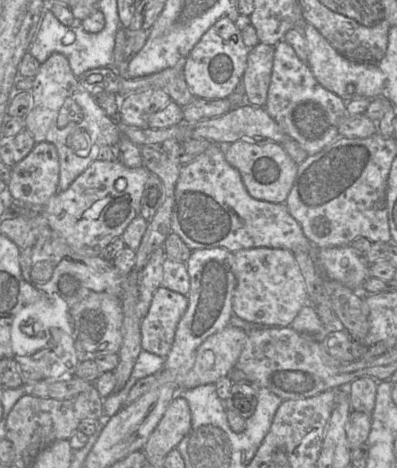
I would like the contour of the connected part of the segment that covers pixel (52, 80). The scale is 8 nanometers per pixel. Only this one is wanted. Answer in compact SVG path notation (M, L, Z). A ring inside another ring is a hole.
M53 53L44 63L40 64L37 74L33 77L33 85L31 88L31 108L27 115L24 117L24 125L25 129L27 129L34 141L36 143L40 142L49 142L52 143L58 153L59 158L59 181L58 181L58 191L64 191L66 190L70 184L96 159L98 159L99 151L104 146L113 146L118 143L121 136L128 137L132 143L134 143L137 146L144 146L144 145L161 145L164 141L183 141L183 140L193 140L193 139L184 139L184 124L177 125L177 126L170 126L167 128L162 129L151 129L151 128L136 128L136 127L129 127L129 126L121 126L117 119L112 119L108 117L104 110L99 107L96 102L93 99L93 96L88 93L78 82L77 77L74 76L74 74L71 71L68 59L61 53Z

